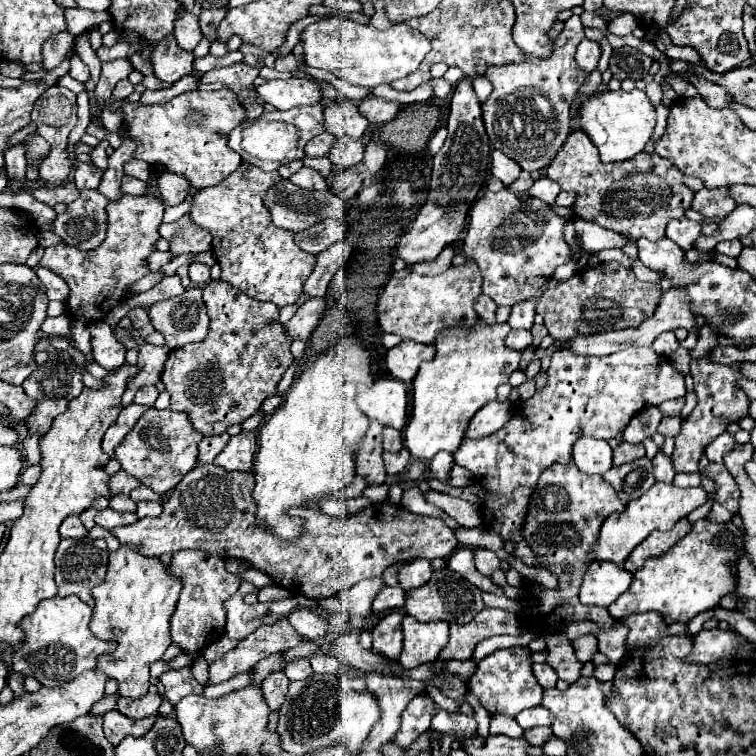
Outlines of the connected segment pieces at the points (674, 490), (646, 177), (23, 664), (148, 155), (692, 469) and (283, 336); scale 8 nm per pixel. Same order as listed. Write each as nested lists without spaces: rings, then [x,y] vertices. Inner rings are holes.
[[[656,481],[640,499],[628,503],[624,513],[620,513],[620,515],[614,513],[602,523],[600,539],[598,539],[596,547],[590,551],[590,555],[594,561],[612,561],[616,565],[622,565],[626,561],[626,557],[634,551],[634,547],[638,543],[642,543],[652,531],[672,529],[672,525],[678,519],[686,517],[690,511],[704,505],[706,501],[708,501],[708,493],[704,491],[704,487],[678,487],[674,483]]]
[[[578,129],[568,135],[564,147],[556,155],[558,157],[552,159],[546,175],[558,181],[562,189],[576,191],[572,213],[584,221],[622,233],[628,239],[646,237],[650,241],[658,241],[664,237],[668,221],[684,219],[686,209],[692,207],[694,191],[682,183],[684,173],[656,153],[650,157],[640,153],[624,163],[604,165],[596,145]],[[606,173],[612,177],[606,177]]]
[[[76,595],[68,597],[52,597],[38,603],[36,611],[26,615],[20,621],[20,627],[26,633],[24,647],[14,655],[12,669],[22,675],[32,675],[42,681],[44,687],[56,687],[66,681],[72,681],[86,669],[96,667],[96,659],[100,655],[106,655],[106,651],[112,651],[116,643],[108,643],[102,639],[96,639],[90,631],[90,615],[92,607],[82,603]]]
[[[196,89],[182,93],[164,105],[112,101],[110,109],[114,111],[118,107],[124,111],[124,123],[128,123],[132,137],[138,139],[134,157],[146,163],[164,165],[168,171],[184,175],[196,189],[222,183],[232,171],[240,167],[242,157],[228,147],[228,133],[244,119],[244,107],[230,89]],[[190,113],[200,113],[204,119],[200,123],[186,123]]]
[[[708,355],[702,359],[692,359],[690,363],[690,375],[694,379],[694,393],[698,397],[696,409],[682,421],[680,433],[676,437],[676,449],[672,453],[672,463],[674,471],[684,471],[684,473],[696,473],[698,471],[698,461],[700,455],[704,453],[706,445],[718,437],[720,433],[726,431],[730,421],[740,421],[748,415],[750,407],[750,397],[738,387],[738,379],[742,379],[742,363],[732,363],[732,365],[722,365],[714,363]]]
[[[222,279],[210,281],[204,287],[204,303],[210,317],[210,331],[206,339],[172,349],[162,373],[162,383],[170,393],[170,407],[174,411],[188,413],[192,425],[200,433],[218,435],[234,423],[244,423],[262,407],[264,399],[278,393],[278,383],[294,357],[290,353],[292,339],[278,321],[278,307],[274,303],[260,303],[242,291],[236,291],[236,287],[224,283]]]

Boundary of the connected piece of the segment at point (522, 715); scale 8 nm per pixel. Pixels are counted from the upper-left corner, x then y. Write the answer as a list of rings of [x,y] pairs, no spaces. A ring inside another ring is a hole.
[[[538,705],[538,707],[532,707],[532,709],[520,711],[520,713],[516,715],[516,721],[518,721],[518,725],[526,731],[526,729],[532,729],[532,727],[550,725],[550,723],[554,721],[554,715],[552,715],[546,707]]]

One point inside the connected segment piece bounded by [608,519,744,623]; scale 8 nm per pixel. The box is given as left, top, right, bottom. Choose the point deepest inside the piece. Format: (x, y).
(701, 569)

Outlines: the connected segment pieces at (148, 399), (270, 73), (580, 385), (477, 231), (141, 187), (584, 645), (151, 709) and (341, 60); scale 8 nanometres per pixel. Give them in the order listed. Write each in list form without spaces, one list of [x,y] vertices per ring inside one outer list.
[[[150,385],[150,387],[140,387],[138,393],[136,393],[136,397],[134,397],[134,403],[150,407],[150,405],[154,405],[156,397],[158,397],[158,389],[156,389],[154,385]]]
[[[260,65],[260,73],[259,75],[266,80],[278,80],[278,79],[289,79],[293,77],[293,75],[290,72],[282,72],[275,70],[274,68],[267,68],[264,65]]]
[[[630,347],[608,357],[560,351],[552,355],[546,375],[546,387],[524,401],[500,431],[484,439],[464,439],[454,453],[454,463],[472,471],[484,489],[498,495],[498,499],[494,499],[496,503],[482,505],[484,523],[498,531],[502,539],[514,541],[514,555],[526,565],[540,563],[540,557],[534,555],[532,547],[528,547],[520,535],[540,473],[554,463],[572,461],[572,445],[578,437],[592,435],[612,439],[620,435],[630,419],[644,407],[660,405],[686,393],[684,377],[670,365],[668,357],[658,355],[652,347]]]
[[[502,189],[498,193],[484,191],[484,195],[480,195],[476,203],[470,207],[468,233],[464,237],[466,257],[472,257],[482,271],[484,295],[492,297],[498,305],[516,305],[518,301],[540,295],[542,287],[552,277],[554,269],[570,261],[568,243],[564,241],[564,235],[562,235],[564,221],[566,219],[558,217],[552,209],[548,209],[544,201],[530,197],[528,193],[512,193],[508,189]]]
[[[124,175],[122,183],[120,183],[120,191],[128,193],[128,195],[144,195],[146,193],[146,183],[140,181],[140,179]]]
[[[586,634],[573,642],[573,647],[576,651],[576,656],[578,661],[584,664],[584,659],[586,656],[590,657],[589,654],[585,654],[585,651],[590,651],[590,649],[597,649],[596,637],[592,634]]]
[[[150,685],[150,691],[144,697],[140,697],[140,699],[124,699],[124,697],[120,697],[116,709],[120,713],[128,715],[128,717],[140,719],[140,717],[154,715],[158,711],[158,707],[160,707],[160,701],[162,701],[162,697],[158,695],[156,687]]]
[[[328,17],[308,25],[302,31],[302,43],[304,63],[308,67],[330,71],[344,81],[362,87],[390,85],[392,81],[414,73],[430,51],[428,39],[406,23],[394,23],[386,31],[376,31],[370,25],[360,25],[348,17]]]

